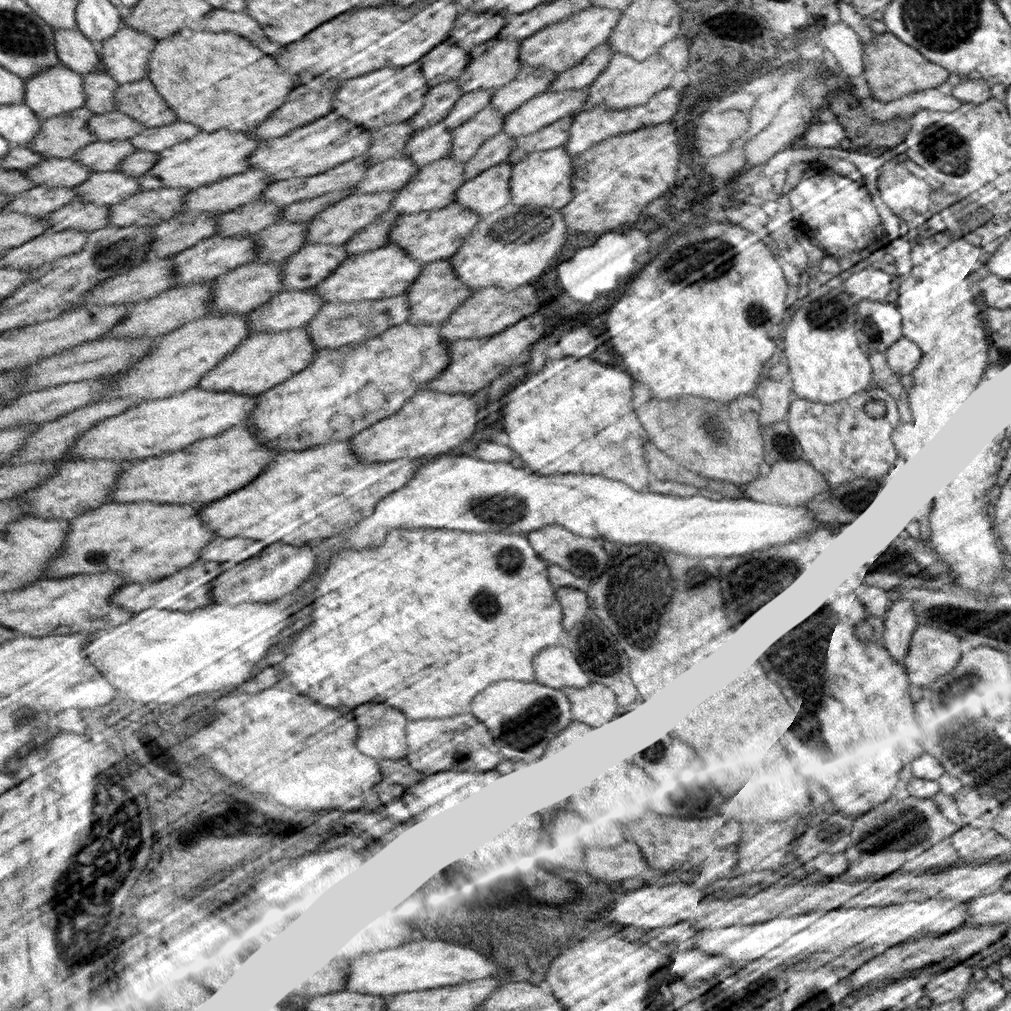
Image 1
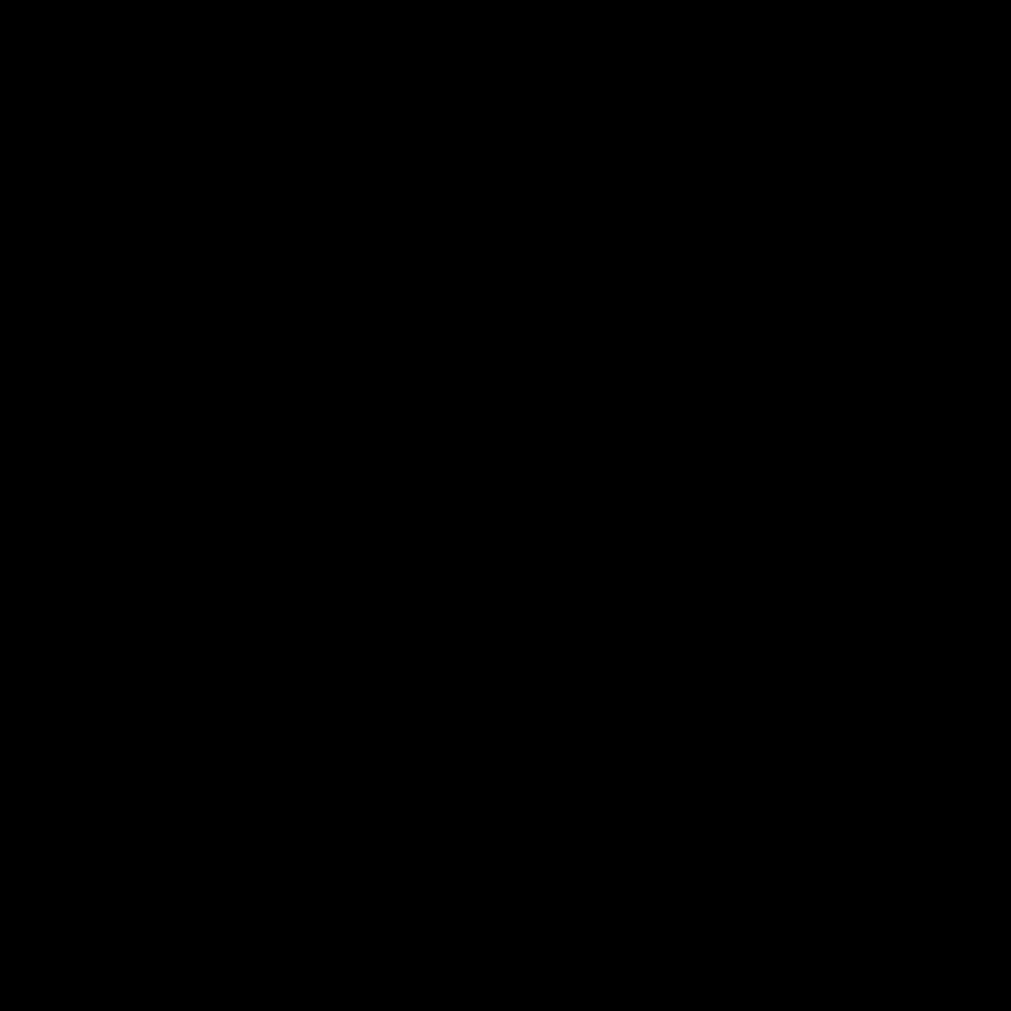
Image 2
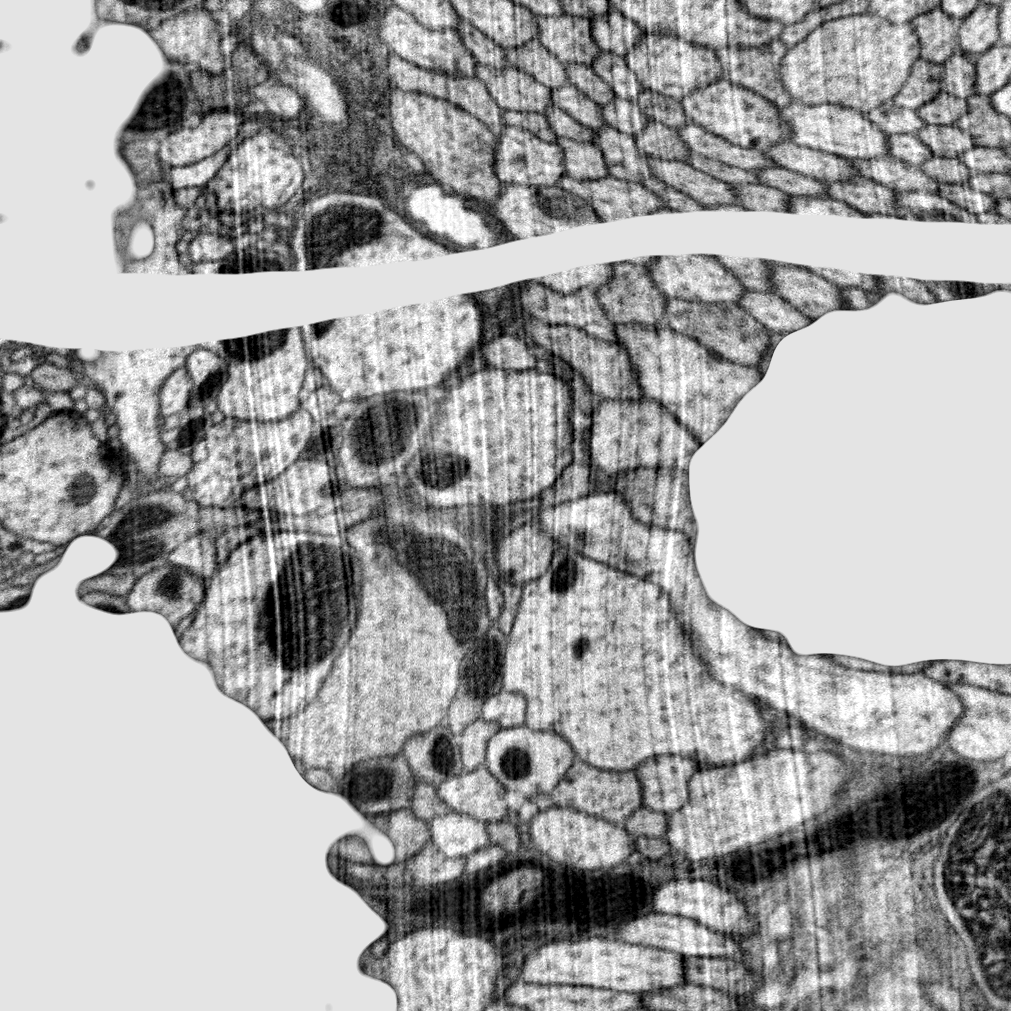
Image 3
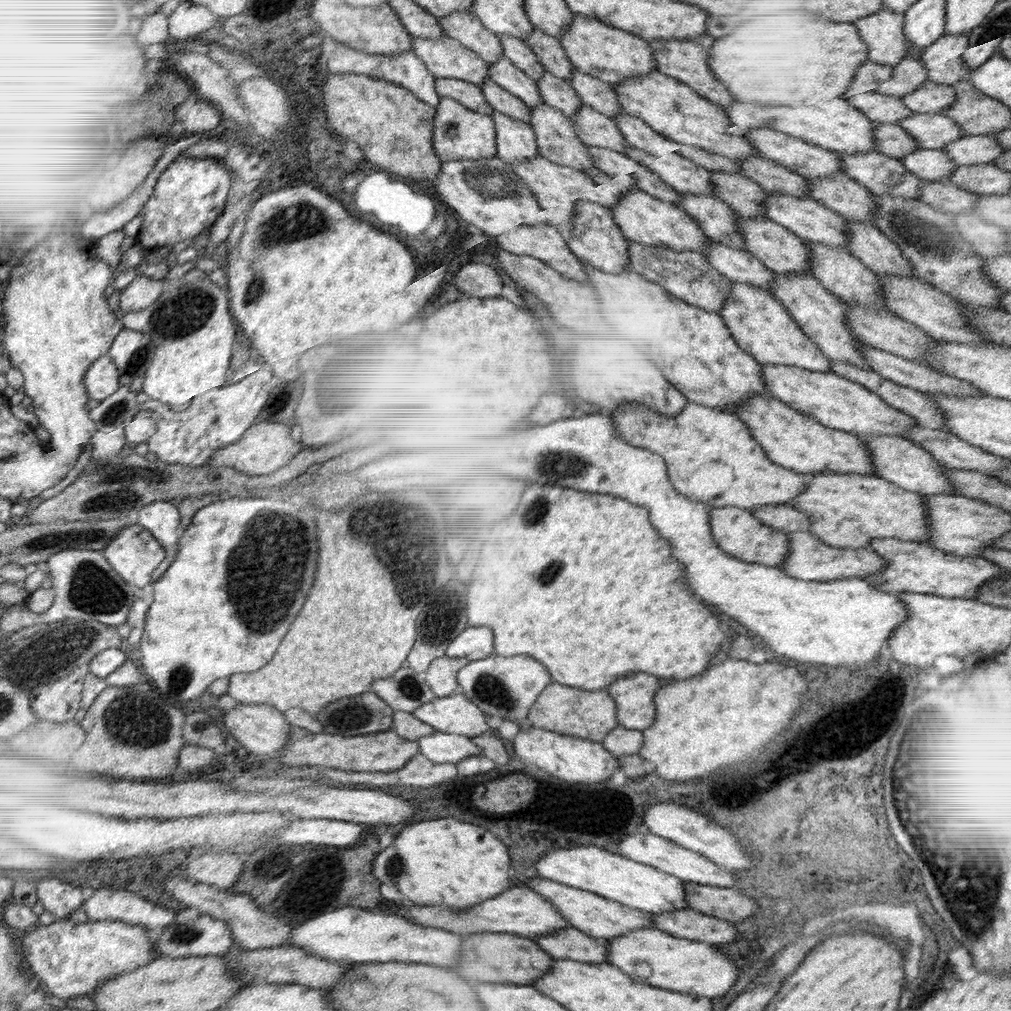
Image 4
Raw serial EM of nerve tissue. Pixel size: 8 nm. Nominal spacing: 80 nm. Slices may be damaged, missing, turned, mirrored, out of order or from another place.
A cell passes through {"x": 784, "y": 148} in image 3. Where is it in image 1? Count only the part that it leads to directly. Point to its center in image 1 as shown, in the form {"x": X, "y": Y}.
{"x": 239, "y": 189}

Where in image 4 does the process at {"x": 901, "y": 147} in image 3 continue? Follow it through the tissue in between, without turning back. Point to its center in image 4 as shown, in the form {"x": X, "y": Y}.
{"x": 890, "y": 140}

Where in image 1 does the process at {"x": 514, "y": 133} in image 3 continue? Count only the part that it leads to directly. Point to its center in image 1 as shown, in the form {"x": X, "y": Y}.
{"x": 545, "y": 178}

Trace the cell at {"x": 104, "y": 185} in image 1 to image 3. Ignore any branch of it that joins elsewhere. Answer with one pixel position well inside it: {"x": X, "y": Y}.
{"x": 943, "y": 170}

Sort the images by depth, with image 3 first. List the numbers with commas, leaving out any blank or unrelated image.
3, 4, 1

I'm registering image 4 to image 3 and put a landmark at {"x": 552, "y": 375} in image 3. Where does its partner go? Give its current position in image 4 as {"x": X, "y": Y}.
{"x": 516, "y": 303}

